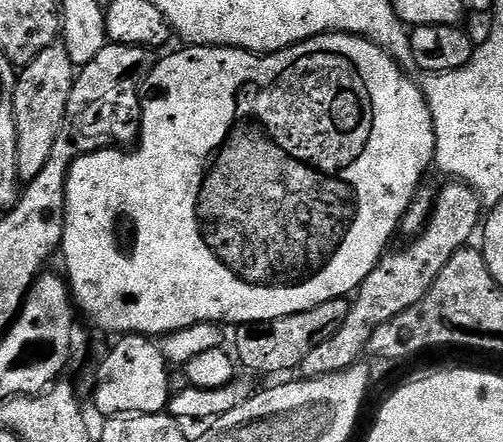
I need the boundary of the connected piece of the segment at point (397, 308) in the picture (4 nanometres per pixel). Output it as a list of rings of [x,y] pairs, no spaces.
[[[453,180],[448,184],[452,185],[435,194],[427,227],[411,238],[405,249],[385,255],[356,288],[348,306],[346,323],[342,323],[342,327],[338,327],[338,331],[334,331],[326,343],[318,343],[318,347],[306,355],[298,370],[301,378],[325,377],[328,373],[351,369],[361,360],[360,356],[365,356],[370,335],[374,335],[374,331],[378,331],[386,319],[394,319],[394,315],[414,307],[414,303],[418,303],[418,299],[430,291],[434,279],[442,275],[442,267],[446,267],[452,256],[471,242],[468,240],[475,233],[477,236],[482,225],[480,196],[462,181]]]

